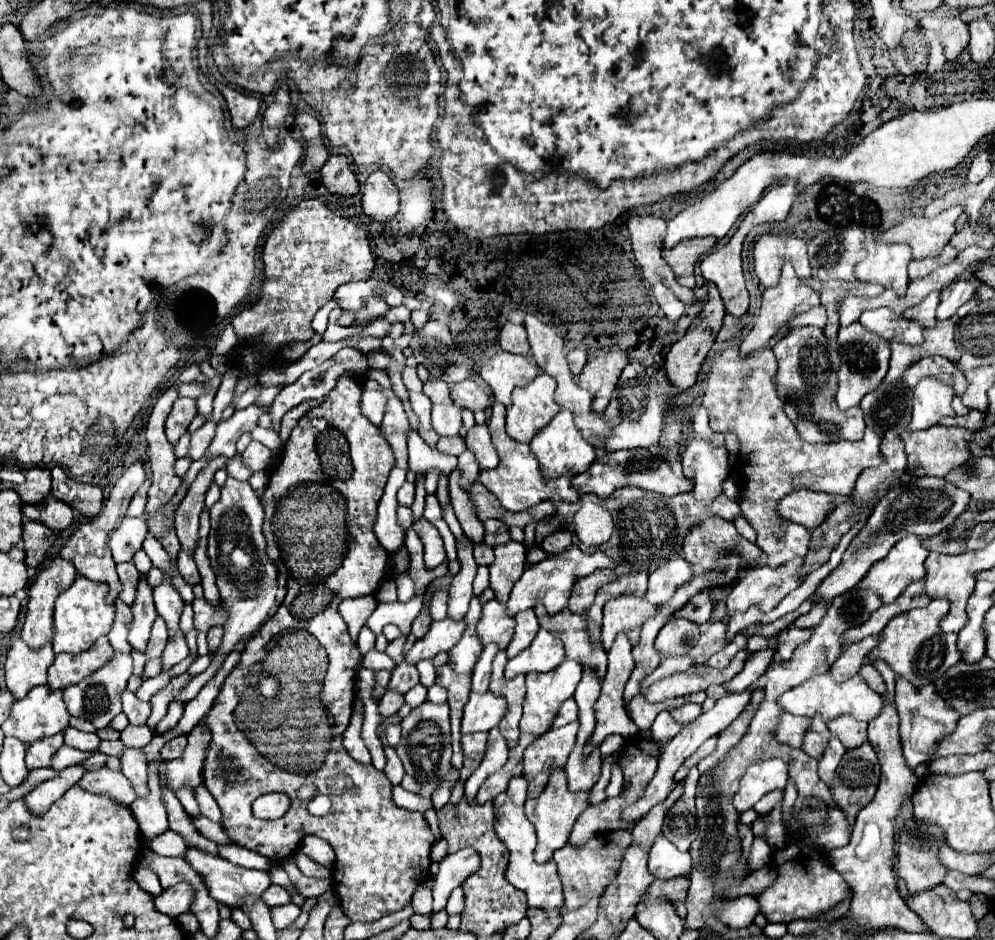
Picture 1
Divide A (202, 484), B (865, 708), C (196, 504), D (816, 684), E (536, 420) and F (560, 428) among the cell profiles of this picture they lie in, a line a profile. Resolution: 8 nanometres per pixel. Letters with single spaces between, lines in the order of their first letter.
A C
B D
E
F

